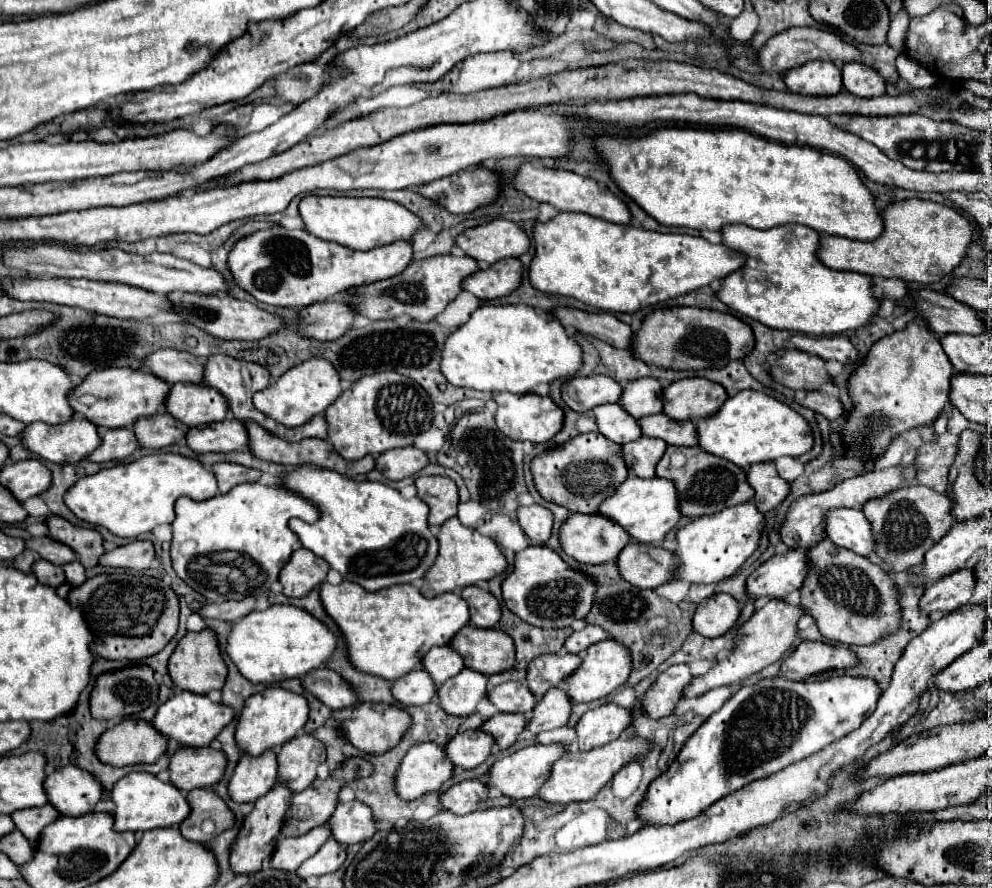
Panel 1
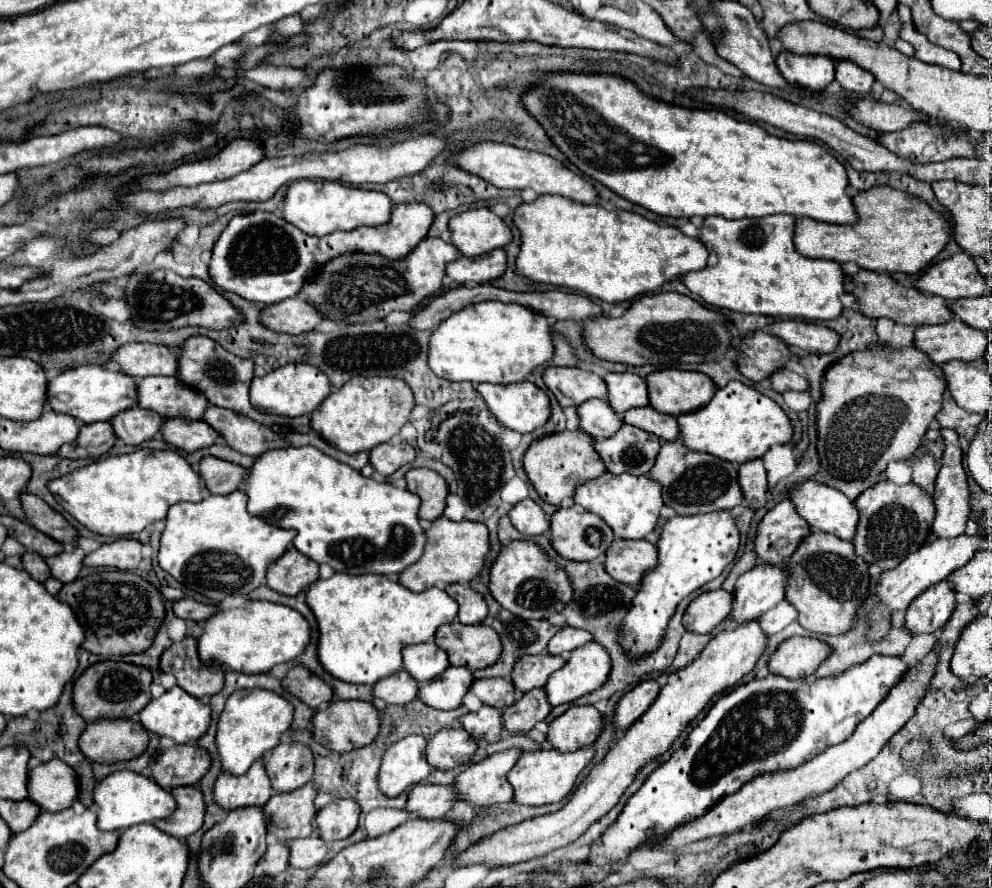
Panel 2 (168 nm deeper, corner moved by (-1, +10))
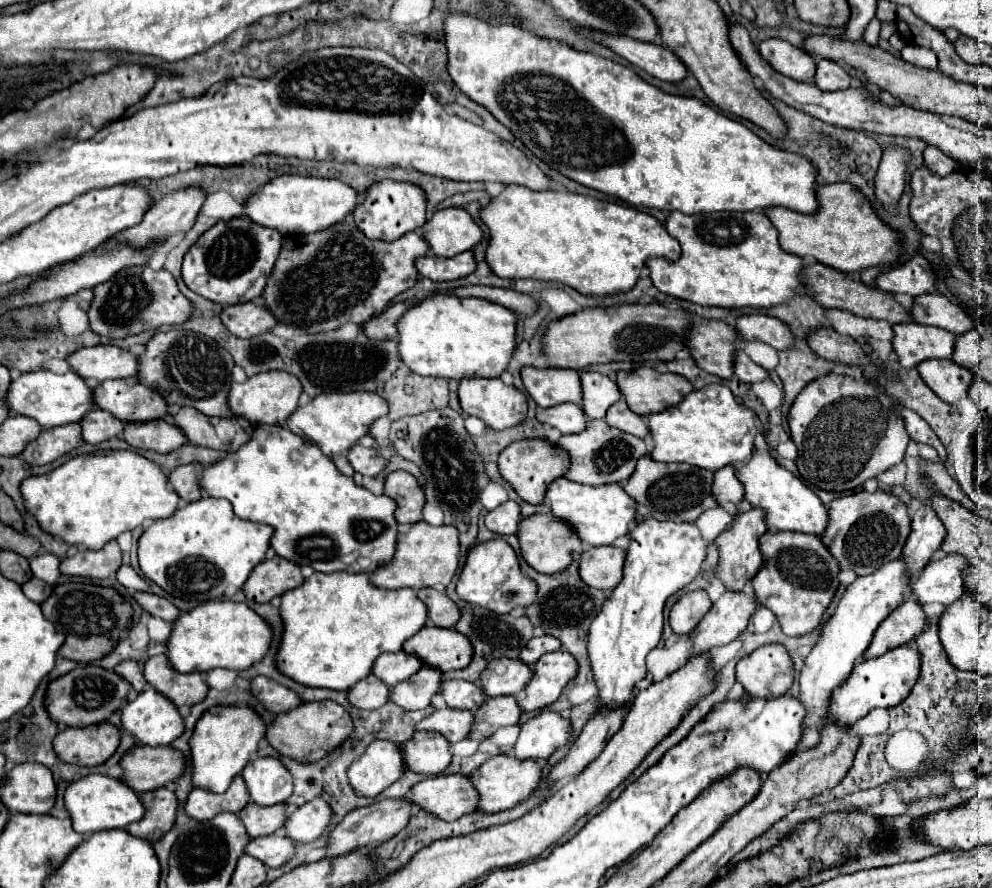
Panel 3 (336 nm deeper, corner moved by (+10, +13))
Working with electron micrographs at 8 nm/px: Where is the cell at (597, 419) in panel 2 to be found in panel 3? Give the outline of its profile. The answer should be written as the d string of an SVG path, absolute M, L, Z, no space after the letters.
M558 404L552 408L538 408L536 418L542 424L558 428L562 434L576 434L586 428L586 416L576 404Z

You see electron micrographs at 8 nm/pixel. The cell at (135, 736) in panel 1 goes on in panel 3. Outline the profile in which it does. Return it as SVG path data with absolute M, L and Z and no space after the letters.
M104 722L86 728L64 728L54 738L56 756L66 764L98 766L104 764L118 748L120 732Z

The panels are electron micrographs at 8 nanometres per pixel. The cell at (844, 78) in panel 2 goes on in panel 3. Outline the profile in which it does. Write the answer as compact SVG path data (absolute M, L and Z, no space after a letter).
M822 58L822 60L816 62L814 84L824 92L834 92L834 90L850 88L852 86L852 76L840 64Z

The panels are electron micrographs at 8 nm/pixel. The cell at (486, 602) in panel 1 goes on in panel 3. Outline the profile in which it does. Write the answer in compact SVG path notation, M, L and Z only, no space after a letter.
M422 588L416 592L418 598L428 606L428 622L438 628L452 628L460 618L458 606L444 594L444 590Z

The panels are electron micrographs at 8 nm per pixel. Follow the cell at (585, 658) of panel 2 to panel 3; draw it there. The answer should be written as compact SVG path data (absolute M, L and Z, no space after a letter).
M556 650L556 652L550 652L550 654L540 656L540 662L534 664L534 676L532 676L532 680L516 696L520 710L522 712L534 712L534 710L542 710L542 708L550 706L552 702L556 702L558 696L560 696L560 692L564 690L564 686L576 676L576 668L578 668L576 660L566 650Z

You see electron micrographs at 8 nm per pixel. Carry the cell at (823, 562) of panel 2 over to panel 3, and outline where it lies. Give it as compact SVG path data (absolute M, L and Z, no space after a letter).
M766 532L760 538L762 566L752 578L756 600L772 610L786 636L804 636L822 622L822 614L838 588L838 562L814 534Z

